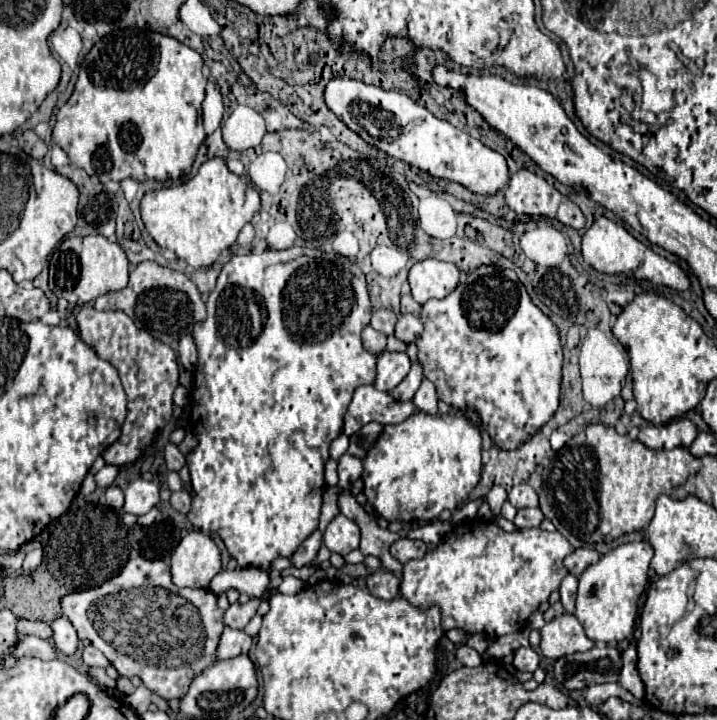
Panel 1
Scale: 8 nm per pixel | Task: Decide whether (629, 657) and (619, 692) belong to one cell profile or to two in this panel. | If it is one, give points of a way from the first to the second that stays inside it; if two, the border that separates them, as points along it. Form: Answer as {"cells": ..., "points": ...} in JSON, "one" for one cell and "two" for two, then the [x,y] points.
{"cells":"two","points":[[618,681],[624,688],[626,688],[626,690],[629,690],[638,700],[643,701]]}

